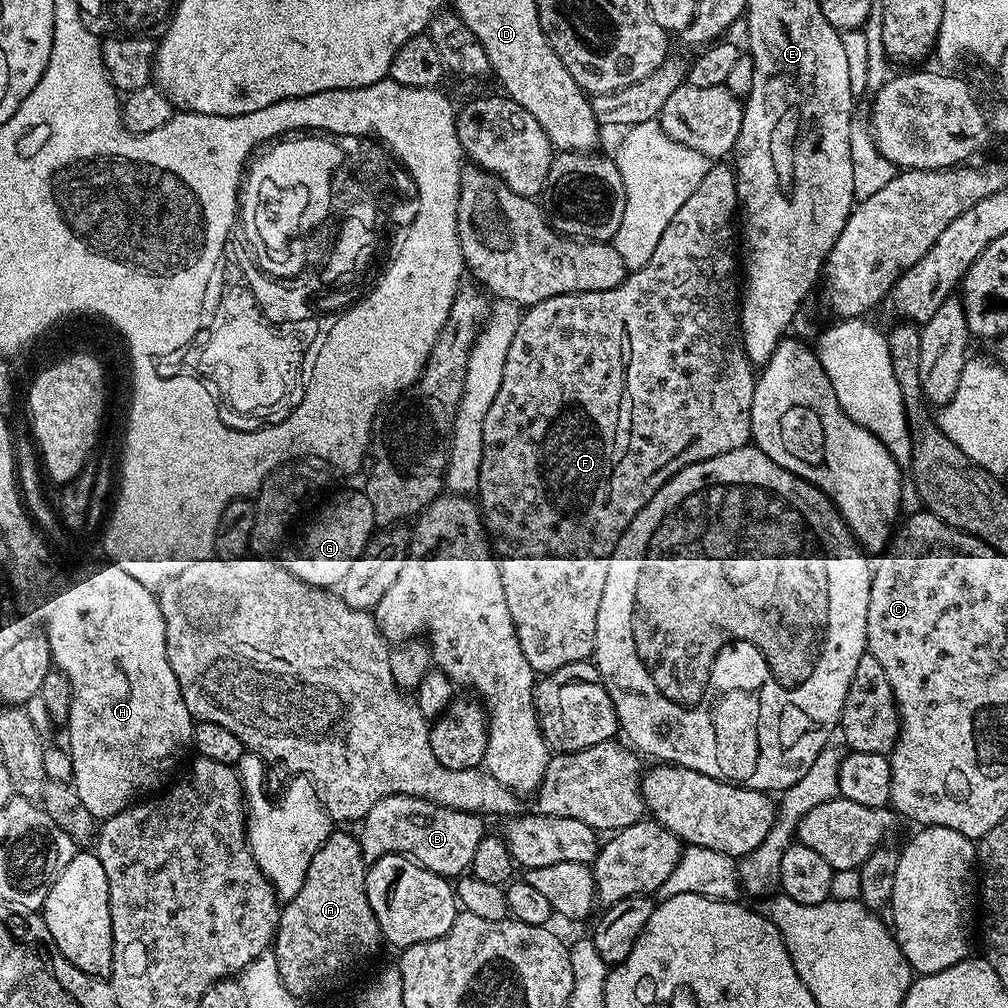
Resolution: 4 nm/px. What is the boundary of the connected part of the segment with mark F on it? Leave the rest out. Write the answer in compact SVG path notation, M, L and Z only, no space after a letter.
M728 162L709 163L706 178L698 182L690 198L682 202L678 214L670 218L670 226L662 230L654 254L646 266L629 271L614 290L579 292L546 298L531 305L521 315L514 342L506 353L506 366L502 366L502 386L486 418L482 422L482 462L478 507L488 529L488 539L500 561L502 590L506 593L506 607L514 618L514 630L526 662L538 674L547 674L567 664L588 660L596 651L598 630L598 606L602 606L602 590L606 590L608 560L614 554L616 544L624 537L624 531L639 514L646 502L658 494L660 487L674 478L686 466L694 466L703 460L726 454L735 448L743 448L752 435L752 403L756 389L757 373L748 360L740 335L740 310L738 307L738 240L732 237L732 223L738 220L736 173Z

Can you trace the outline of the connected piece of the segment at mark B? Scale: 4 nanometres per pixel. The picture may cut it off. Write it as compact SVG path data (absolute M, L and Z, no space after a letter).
M394 794L374 802L359 825L358 839L365 861L386 854L407 854L426 870L445 878L463 877L471 869L472 859L486 835L485 821L475 812L463 812L441 804L431 804L420 796Z

